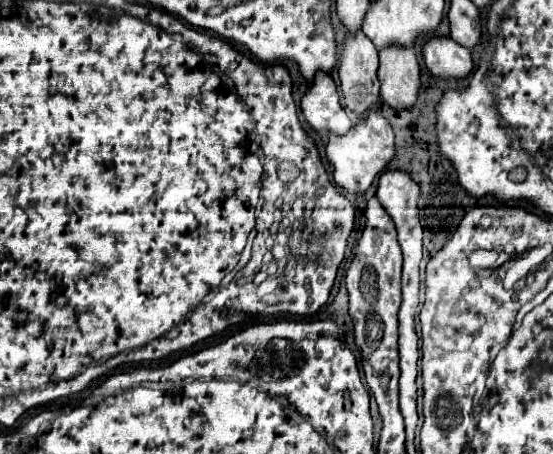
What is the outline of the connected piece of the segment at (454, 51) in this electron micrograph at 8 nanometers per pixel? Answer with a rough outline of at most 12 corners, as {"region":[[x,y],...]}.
{"region":[[431,39],[423,59],[437,79],[463,81],[471,53],[453,39]]}

